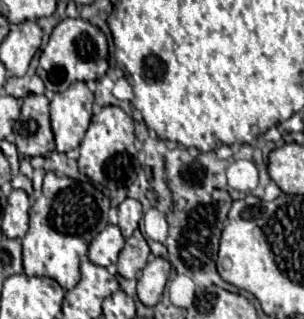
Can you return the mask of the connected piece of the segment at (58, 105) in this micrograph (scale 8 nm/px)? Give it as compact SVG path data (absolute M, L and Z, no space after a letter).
M76 82L68 90L54 94L50 101L50 120L58 152L78 148L92 118L92 104L94 94L84 82Z

